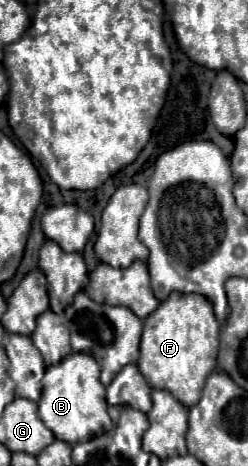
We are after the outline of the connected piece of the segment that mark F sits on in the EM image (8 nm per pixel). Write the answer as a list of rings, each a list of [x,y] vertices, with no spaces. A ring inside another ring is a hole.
[[[173,292],[159,308],[143,320],[139,370],[151,388],[169,390],[183,406],[191,408],[199,402],[205,378],[217,368],[219,322],[215,320],[211,302],[201,294]]]

